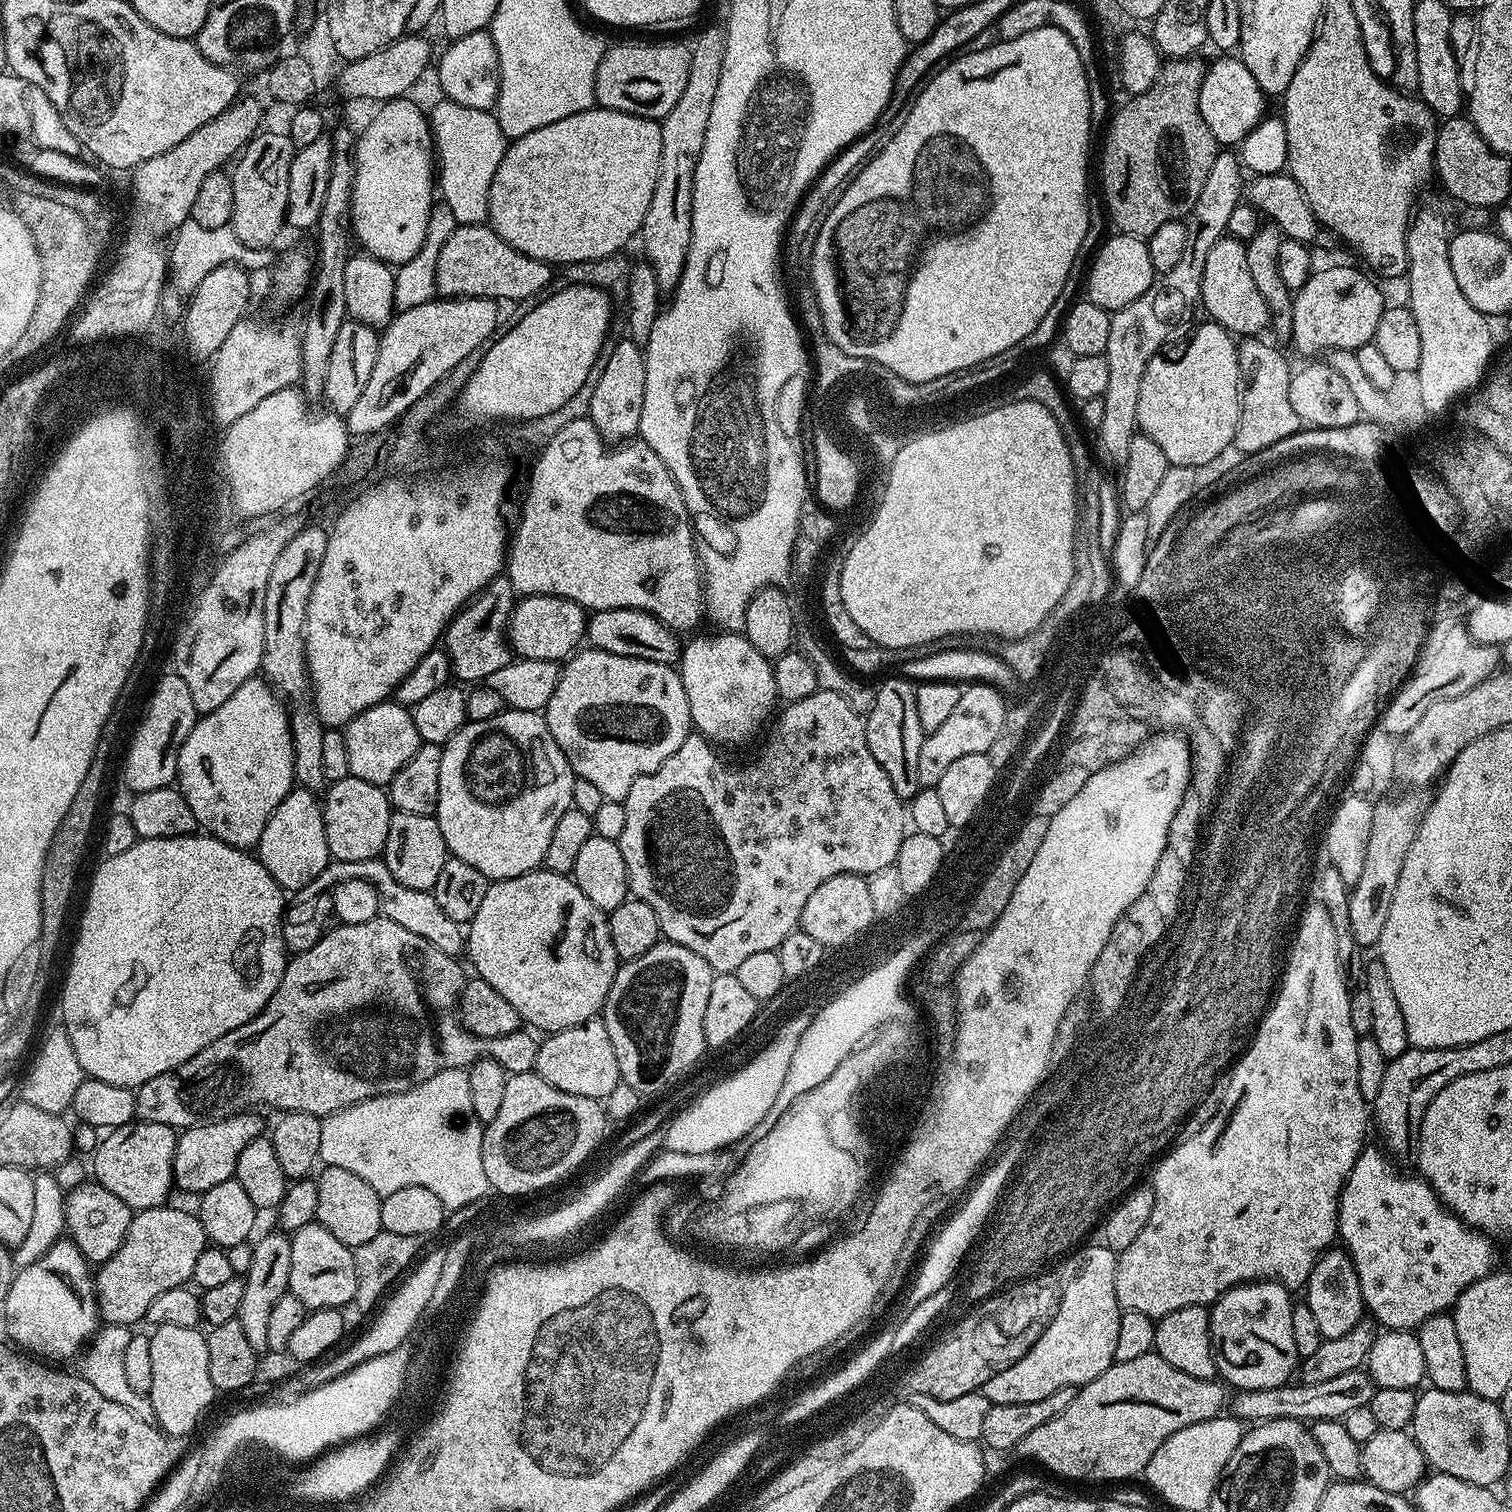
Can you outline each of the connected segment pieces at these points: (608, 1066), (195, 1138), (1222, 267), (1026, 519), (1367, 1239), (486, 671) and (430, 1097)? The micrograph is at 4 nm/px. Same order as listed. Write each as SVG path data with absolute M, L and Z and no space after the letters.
M603 1019L587 1020L570 1030L545 1035L540 1040L540 1049L534 1069L550 1086L566 1094L578 1094L591 1100L603 1101L622 1081L618 1070L618 1058L614 1058L614 1042L606 1034Z
M255 1111L239 1112L236 1116L228 1116L224 1120L210 1120L193 1124L183 1129L176 1141L172 1179L175 1187L184 1192L203 1194L218 1182L233 1179L236 1174L238 1154L246 1150L246 1146L265 1131L264 1124Z
M1225 234L1218 242L1214 242L1210 255L1206 257L1206 267L1202 269L1203 311L1208 312L1207 319L1213 324L1221 324L1227 332L1236 338L1256 338L1260 332L1269 327L1270 317L1266 298L1262 298L1262 290L1254 286L1254 277L1250 274L1250 266L1246 266L1245 241L1236 240Z
M1033 400L1010 402L1006 405L1000 405L996 409L989 410L984 414L978 414L976 417L966 418L956 425L946 426L944 429L934 429L930 432L922 433L920 436L912 438L908 443L904 444L898 451L898 456L894 460L894 464L890 467L889 484L886 486L885 494L877 505L875 515L871 520L867 521L867 527L863 529L855 537L853 549L846 555L845 565L842 567L842 602L846 602L846 611L850 613L850 618L854 618L854 622L858 622L858 626L862 626L862 630L868 635L869 641L873 645L882 648L894 648L901 650L906 644L920 643L921 640L931 639L933 636L940 636L940 633L950 632L955 637L960 636L964 629L972 629L976 636L983 634L996 634L1001 636L1001 641L1016 640L1026 636L1039 625L1042 618L1046 618L1046 614L1052 609L1052 604L1060 599L1061 593L1064 593L1066 586L1070 586L1071 578L1075 570L1075 562L1073 556L1073 548L1075 542L1075 524L1076 524L1076 475L1074 474L1074 466L1070 458L1070 450L1066 446L1066 438L1062 434L1062 430L1058 426L1058 422L1054 422L1054 414L1050 414L1050 410L1046 410L1046 406L1042 406Z
M1366 1146L1360 1151L1340 1191L1338 1236L1341 1241L1344 1239L1343 1247L1354 1262L1365 1309L1369 1313L1388 1312L1389 1329L1415 1330L1426 1318L1447 1313L1464 1290L1497 1267L1497 1245L1493 1237L1464 1224L1449 1212L1423 1178L1416 1174L1407 1176L1391 1162L1383 1147Z
M507 575L495 576L483 592L472 597L463 608L457 612L453 620L448 621L442 637L443 651L448 653L448 661L452 663L452 674L457 681L476 680L472 682L484 682L494 670L502 670L502 666L513 663L514 653L508 642L508 619L512 617L514 593L512 584Z
M447 1068L426 1082L415 1084L405 1092L366 1098L349 1108L323 1117L320 1160L327 1166L338 1166L358 1174L381 1198L403 1190L405 1186L426 1186L443 1202L445 1209L460 1204L467 1209L466 1200L478 1200L484 1192L484 1175L481 1171L482 1138L484 1125L474 1114L470 1103L470 1078L463 1068Z

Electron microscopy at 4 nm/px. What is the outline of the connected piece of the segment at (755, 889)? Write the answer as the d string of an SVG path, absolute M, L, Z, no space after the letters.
M817 690L798 702L788 704L780 717L775 717L776 725L767 729L768 737L760 748L760 753L749 764L739 768L736 764L727 764L719 756L717 749L705 736L690 734L662 762L662 766L649 776L638 778L634 786L630 786L630 794L622 802L626 810L626 827L622 830L622 838L618 842L622 850L622 859L626 862L628 890L635 899L646 902L646 906L654 906L654 914L658 914L658 922L664 940L673 940L678 946L686 946L686 950L694 950L711 966L713 973L735 973L738 966L753 954L762 954L762 950L777 951L782 941L797 931L802 906L806 906L806 898L826 882L826 878L834 878L838 874L862 875L864 871L880 865L889 864L895 856L897 847L902 846L906 835L906 804L898 798L890 778L886 778L886 770L878 766L874 754L870 754L870 746L866 746L865 717L857 712L854 705L842 694Z

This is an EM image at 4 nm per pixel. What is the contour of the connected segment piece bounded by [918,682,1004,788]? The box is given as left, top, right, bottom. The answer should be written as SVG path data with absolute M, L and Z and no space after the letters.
M972 682L964 688L962 698L954 706L954 711L946 718L938 730L927 733L918 753L918 782L925 788L935 788L942 774L957 758L965 754L989 753L1001 739L1004 728L1004 700L1001 689L983 682Z

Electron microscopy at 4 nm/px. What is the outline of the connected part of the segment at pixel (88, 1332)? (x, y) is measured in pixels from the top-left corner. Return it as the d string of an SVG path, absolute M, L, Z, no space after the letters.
M71 1238L59 1239L56 1244L50 1246L49 1252L44 1253L33 1265L21 1268L13 1275L12 1285L7 1298L2 1301L2 1308L5 1318L8 1319L8 1332L13 1336L11 1339L25 1353L48 1362L64 1362L60 1360L68 1360L71 1356L79 1357L82 1349L96 1335L102 1324L93 1269Z

